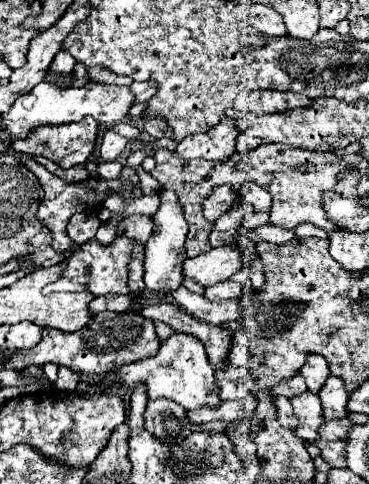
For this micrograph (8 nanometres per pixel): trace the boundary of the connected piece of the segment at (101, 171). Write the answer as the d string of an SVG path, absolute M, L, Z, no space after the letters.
M120 161L100 162L96 169L98 177L106 180L117 179L120 171L122 171L122 163Z

